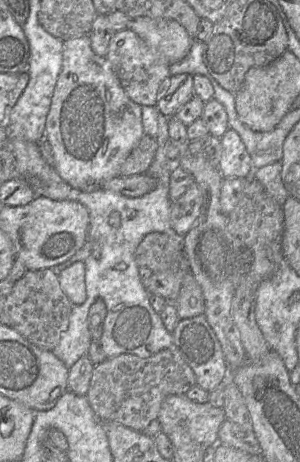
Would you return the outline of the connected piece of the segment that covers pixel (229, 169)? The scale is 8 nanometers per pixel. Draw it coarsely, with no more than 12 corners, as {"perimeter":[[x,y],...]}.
{"perimeter":[[238,133],[220,138],[217,168],[224,178],[252,175],[251,158]]}

